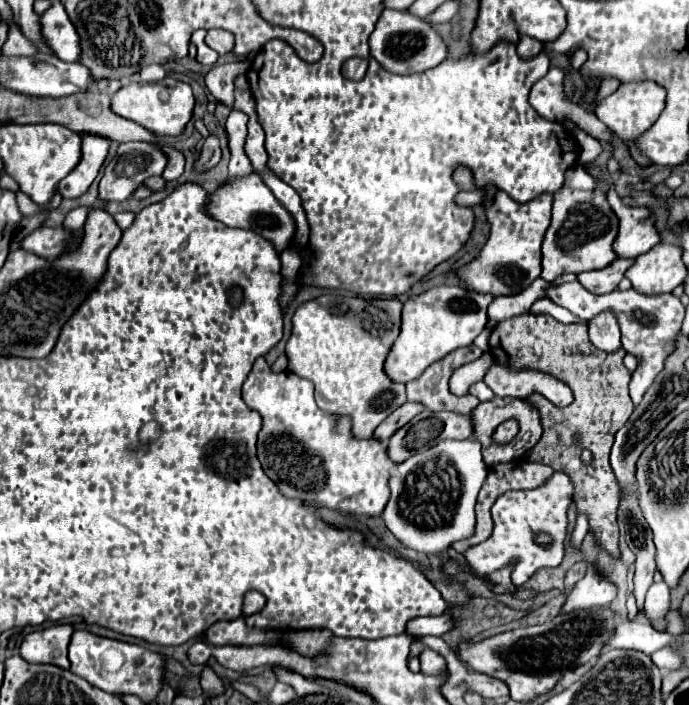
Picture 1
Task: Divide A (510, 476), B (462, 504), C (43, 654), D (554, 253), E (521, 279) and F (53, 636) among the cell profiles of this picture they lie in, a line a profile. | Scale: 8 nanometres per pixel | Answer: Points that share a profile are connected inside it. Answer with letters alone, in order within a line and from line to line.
A
B
C F
D
E

